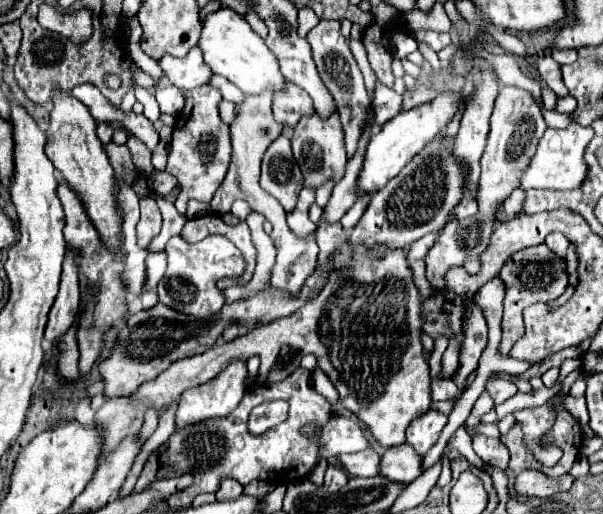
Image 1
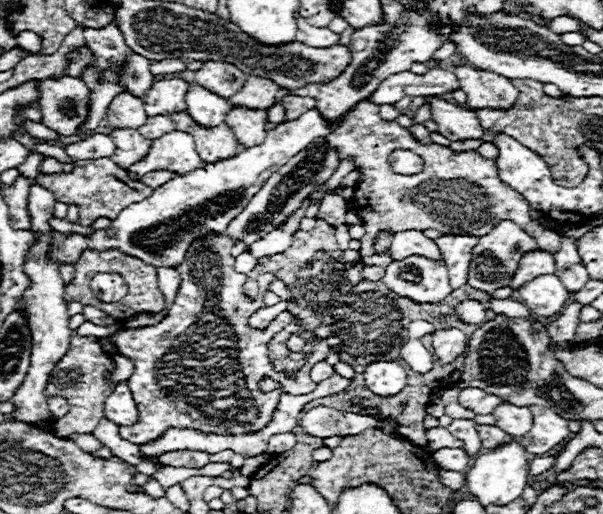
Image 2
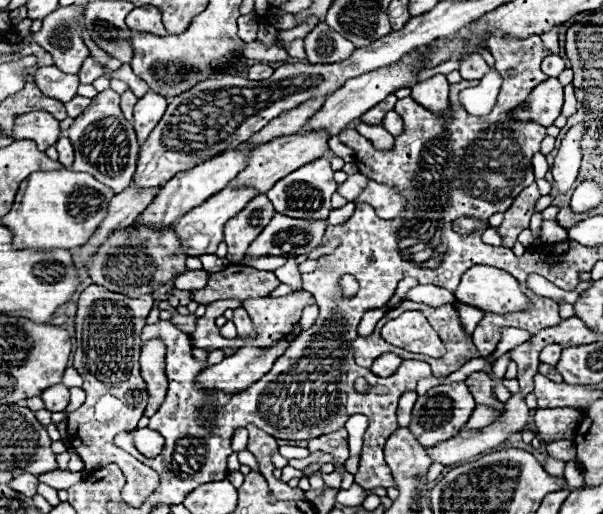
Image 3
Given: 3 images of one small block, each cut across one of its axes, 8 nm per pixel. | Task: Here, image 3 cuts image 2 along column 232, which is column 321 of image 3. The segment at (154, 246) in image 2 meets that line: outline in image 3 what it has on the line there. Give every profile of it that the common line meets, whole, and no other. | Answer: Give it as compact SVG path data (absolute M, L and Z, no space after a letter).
M324 156L324 158L308 162L306 166L300 166L298 170L290 172L286 178L276 182L276 186L272 190L268 190L266 196L274 204L276 212L282 212L292 218L322 220L322 218L328 218L330 196L336 192L336 188L338 188L338 184L334 182L334 172L330 168L330 160Z

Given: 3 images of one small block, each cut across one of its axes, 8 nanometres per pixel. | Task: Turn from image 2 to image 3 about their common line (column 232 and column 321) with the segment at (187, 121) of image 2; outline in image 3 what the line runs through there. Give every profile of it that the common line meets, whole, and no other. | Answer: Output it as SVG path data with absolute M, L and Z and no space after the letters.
M306 132L306 134L292 134L288 138L276 138L268 144L262 144L252 150L246 170L242 170L228 186L250 186L258 190L258 194L266 194L274 186L274 182L282 180L286 174L298 170L298 166L304 166L306 162L312 162L314 158L322 158L328 152L328 138L324 132Z

